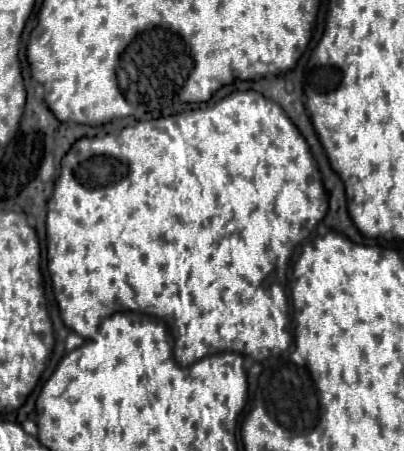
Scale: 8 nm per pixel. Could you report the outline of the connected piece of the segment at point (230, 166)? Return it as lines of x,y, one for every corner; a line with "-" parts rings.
234,90
229,96
201,103
196,109
184,110
177,116
149,121
127,117
100,127
104,129
97,136
81,138
65,154
61,160
61,176
55,182
53,196
47,204
47,260
63,322
85,340
91,340
91,336
99,332
99,320
111,316
111,312
133,310
157,316
167,322
175,336
175,360
181,368
189,368
201,358
219,352
237,352
253,356
259,362
271,356
281,356
291,346
289,302
285,292
289,260
329,210
329,192
323,186
317,162
287,112
259,92

